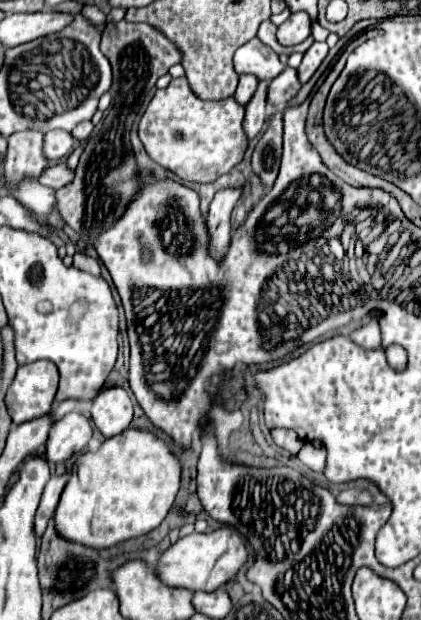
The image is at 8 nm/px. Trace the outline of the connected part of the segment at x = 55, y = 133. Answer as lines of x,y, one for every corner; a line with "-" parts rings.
52,130
44,134
44,156
48,160
60,160
66,158
72,148
74,148
74,138
70,136
70,132
64,130

